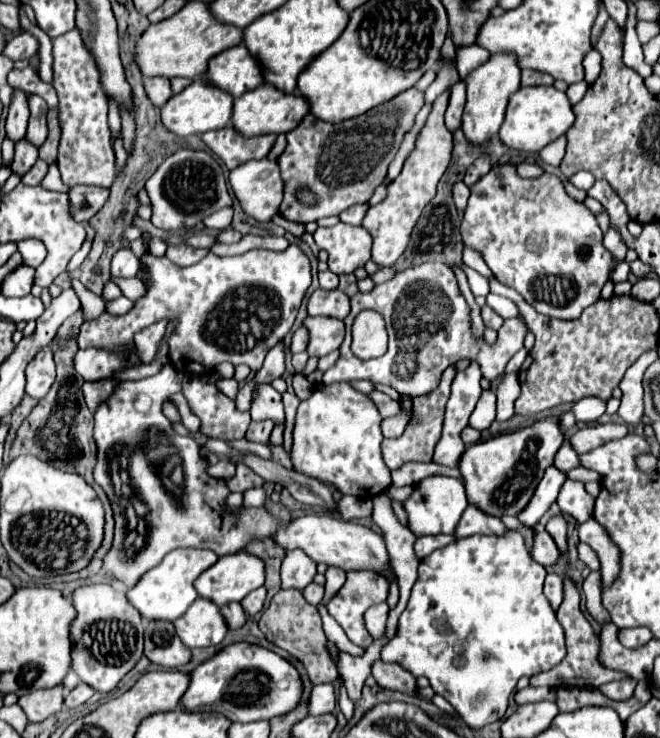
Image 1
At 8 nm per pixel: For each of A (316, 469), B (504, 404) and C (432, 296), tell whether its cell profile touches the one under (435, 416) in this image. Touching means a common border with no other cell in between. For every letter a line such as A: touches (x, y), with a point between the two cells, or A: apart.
A: touches (382, 456)
B: apart
C: touches (438, 383)

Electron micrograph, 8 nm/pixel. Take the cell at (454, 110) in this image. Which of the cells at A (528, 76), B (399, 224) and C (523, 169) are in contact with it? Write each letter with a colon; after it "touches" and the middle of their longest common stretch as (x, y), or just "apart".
A: apart
B: touches (445, 112)
C: apart

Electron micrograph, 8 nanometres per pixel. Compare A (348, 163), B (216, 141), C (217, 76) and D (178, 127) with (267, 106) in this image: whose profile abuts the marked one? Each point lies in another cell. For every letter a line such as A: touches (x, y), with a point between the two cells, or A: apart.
A: touches (298, 124)
B: touches (250, 136)
C: touches (250, 90)
D: touches (231, 111)

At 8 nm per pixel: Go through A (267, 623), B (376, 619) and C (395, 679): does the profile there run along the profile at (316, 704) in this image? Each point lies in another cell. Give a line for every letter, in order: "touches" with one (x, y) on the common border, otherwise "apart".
A: touches (324, 683)
B: apart
C: apart

